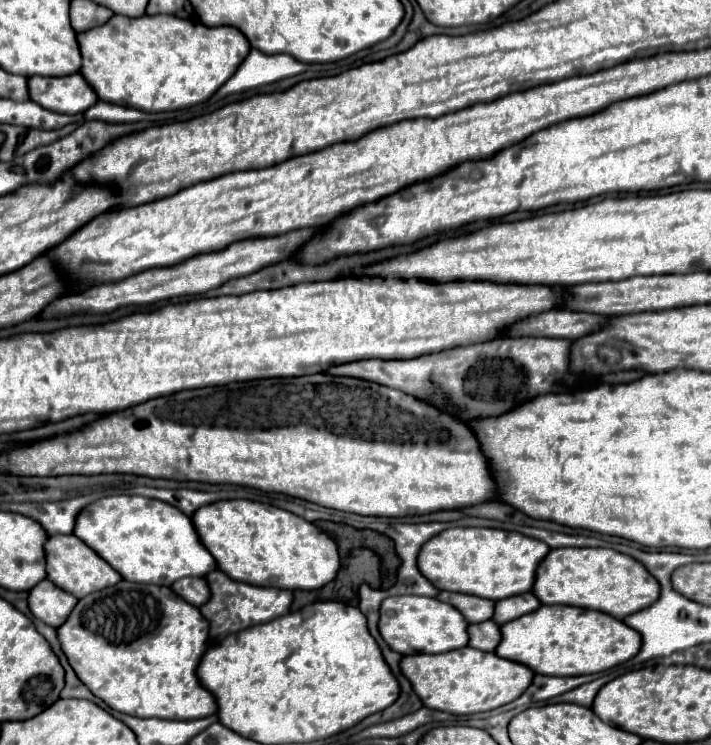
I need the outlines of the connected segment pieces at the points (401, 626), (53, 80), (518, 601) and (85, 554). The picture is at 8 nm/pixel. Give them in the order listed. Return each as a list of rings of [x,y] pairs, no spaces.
[[[417,595],[387,597],[379,609],[379,633],[385,639],[385,643],[401,655],[445,653],[461,649],[469,643],[467,621],[457,609],[453,609],[453,605],[445,605],[433,597]]]
[[[81,73],[65,77],[29,77],[29,99],[57,113],[81,113],[95,105],[97,95]]]
[[[521,593],[521,595],[513,595],[509,599],[501,599],[495,603],[495,611],[491,621],[497,621],[497,625],[503,625],[507,621],[513,621],[525,613],[531,613],[539,607],[541,603],[537,601],[537,597],[533,593]]]
[[[75,535],[49,537],[45,541],[43,549],[45,549],[45,563],[47,563],[47,579],[51,583],[59,585],[63,591],[75,595],[77,599],[121,581],[121,577],[115,573],[115,569],[111,569],[93,549],[89,549],[85,543],[81,543],[81,539],[77,539]]]

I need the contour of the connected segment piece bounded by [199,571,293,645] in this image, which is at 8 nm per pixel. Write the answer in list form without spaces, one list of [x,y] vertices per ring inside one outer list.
[[[213,571],[205,575],[209,589],[211,589],[211,597],[205,605],[199,607],[201,615],[209,621],[209,641],[215,645],[221,639],[225,639],[231,633],[237,633],[241,629],[247,629],[251,625],[259,625],[259,623],[267,623],[271,619],[277,619],[285,613],[289,613],[289,605],[293,601],[293,593],[287,589],[275,589],[275,587],[257,587],[257,585],[249,585],[249,583],[239,583],[229,579],[225,573],[221,571]]]

